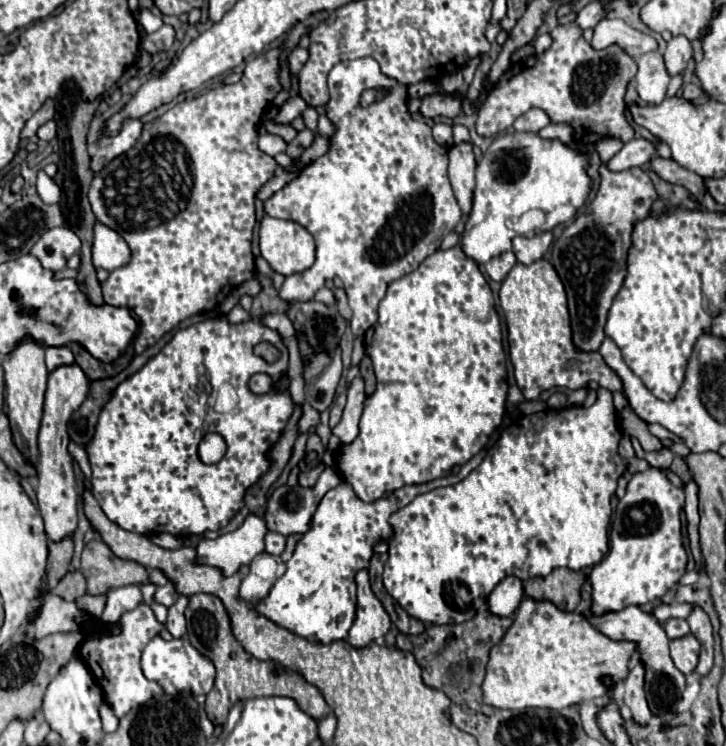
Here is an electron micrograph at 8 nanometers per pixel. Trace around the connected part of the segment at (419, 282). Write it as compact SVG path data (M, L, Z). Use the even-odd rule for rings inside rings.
M452 247L448 251L438 249L428 259L424 259L416 271L412 271L412 273L404 275L402 279L392 281L388 285L388 293L380 301L378 321L374 325L372 341L366 345L366 353L372 357L372 365L374 365L378 385L376 385L376 391L364 401L358 437L348 445L340 445L340 449L336 453L336 469L340 471L340 475L344 473L344 479L352 485L352 489L356 491L356 495L362 501L376 501L384 494L400 489L402 485L426 483L426 481L444 477L454 465L464 465L470 457L474 457L486 445L490 433L502 423L508 383L506 383L506 355L504 355L504 349L502 349L500 317L494 309L494 297L492 297L492 291L490 291L484 275L480 273L476 263L472 263L470 259L464 259L464 253L458 247Z

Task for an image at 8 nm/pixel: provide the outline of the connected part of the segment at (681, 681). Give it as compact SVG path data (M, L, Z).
M626 607L624 611L616 611L616 615L604 615L604 619L596 619L590 611L584 613L588 621L606 637L614 641L632 641L636 643L636 649L640 653L640 663L644 665L646 677L644 677L644 691L646 699L650 705L650 711L662 719L670 717L674 713L674 703L680 699L684 687L686 687L686 677L674 667L670 655L668 655L668 637L662 629L662 625L656 621L654 615L644 613L640 607Z

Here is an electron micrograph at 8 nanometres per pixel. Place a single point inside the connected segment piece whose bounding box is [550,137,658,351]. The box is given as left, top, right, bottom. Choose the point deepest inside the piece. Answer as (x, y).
(590, 256)

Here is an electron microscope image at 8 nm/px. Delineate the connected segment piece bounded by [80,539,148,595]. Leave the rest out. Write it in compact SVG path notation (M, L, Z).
M100 539L84 547L80 571L86 577L90 595L106 595L110 589L148 581L148 571L140 563L118 559Z

